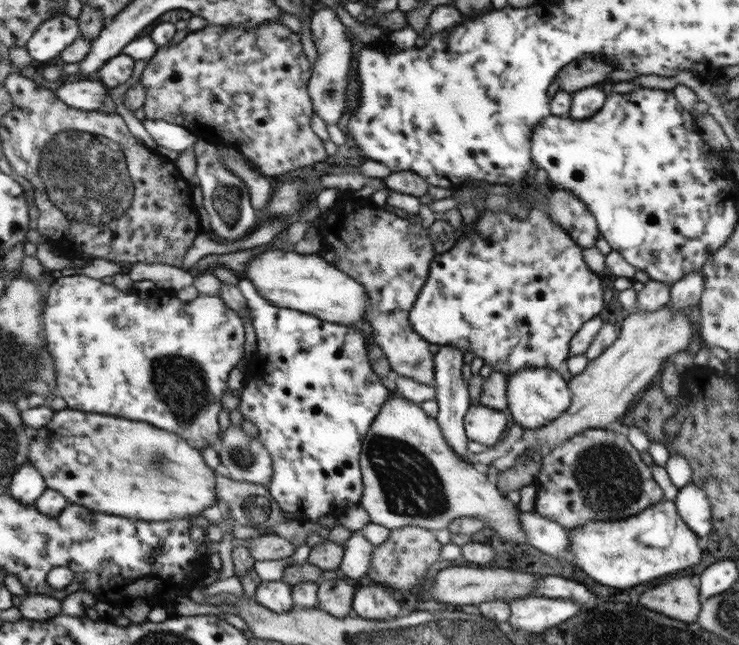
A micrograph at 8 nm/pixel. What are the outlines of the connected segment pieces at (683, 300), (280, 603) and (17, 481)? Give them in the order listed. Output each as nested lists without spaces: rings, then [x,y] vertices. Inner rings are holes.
[[[700,270],[688,273],[670,287],[671,299],[667,306],[673,311],[698,305],[705,287],[703,272]]]
[[[262,581],[256,589],[256,600],[270,610],[285,613],[296,608],[292,586],[284,581]]]
[[[28,462],[16,473],[12,483],[11,495],[26,505],[37,504],[48,489],[49,484],[46,477],[33,462]]]

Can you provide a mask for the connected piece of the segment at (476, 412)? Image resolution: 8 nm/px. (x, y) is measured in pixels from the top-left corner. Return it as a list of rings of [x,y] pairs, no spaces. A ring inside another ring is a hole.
[[[482,404],[470,405],[465,414],[463,425],[466,436],[486,447],[497,446],[508,426],[508,414]]]

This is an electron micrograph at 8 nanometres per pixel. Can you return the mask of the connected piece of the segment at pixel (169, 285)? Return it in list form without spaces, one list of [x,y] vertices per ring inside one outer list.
[[[140,262],[130,268],[129,276],[134,281],[152,280],[159,288],[174,289],[177,292],[192,286],[195,273],[160,262],[152,264]]]

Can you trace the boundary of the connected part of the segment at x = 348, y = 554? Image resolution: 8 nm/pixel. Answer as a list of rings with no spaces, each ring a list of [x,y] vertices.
[[[360,531],[352,532],[345,542],[344,556],[339,566],[347,580],[357,583],[367,574],[375,547]]]

